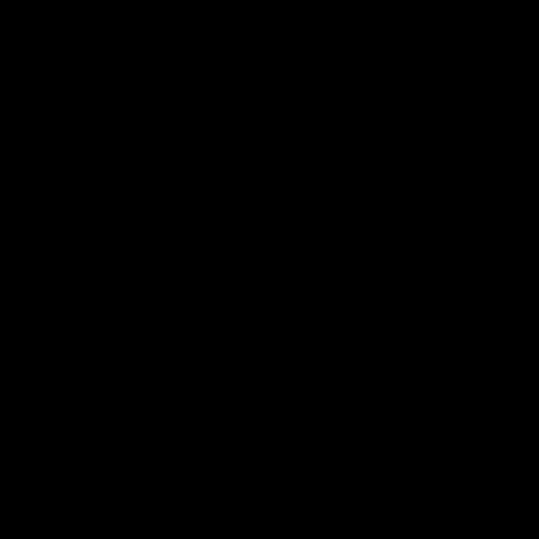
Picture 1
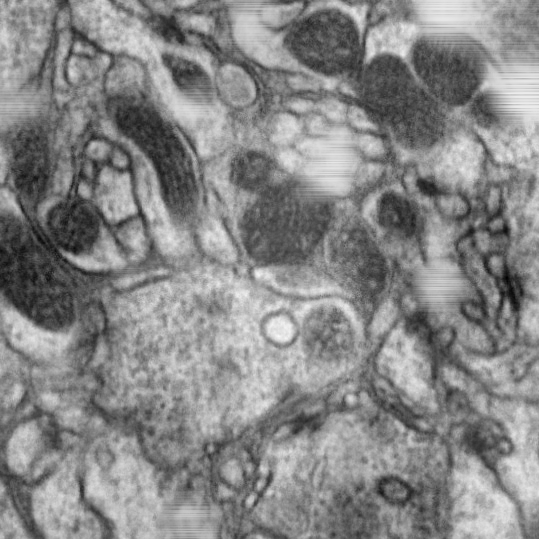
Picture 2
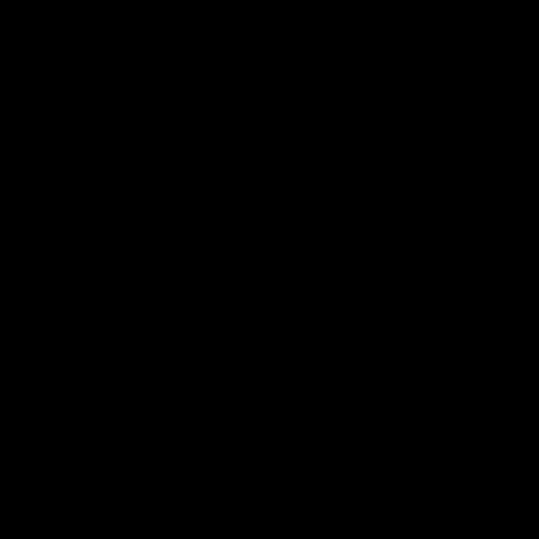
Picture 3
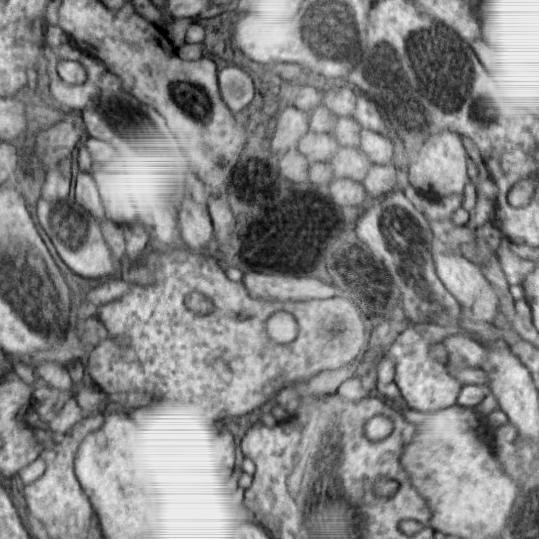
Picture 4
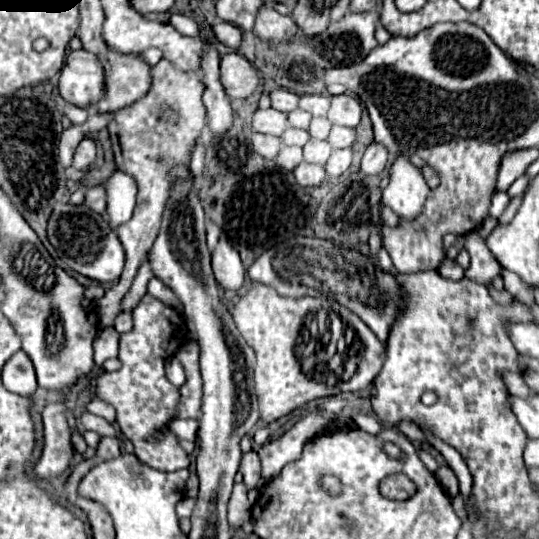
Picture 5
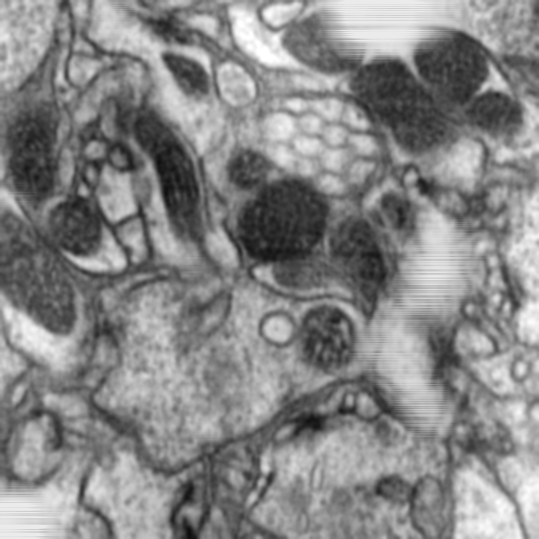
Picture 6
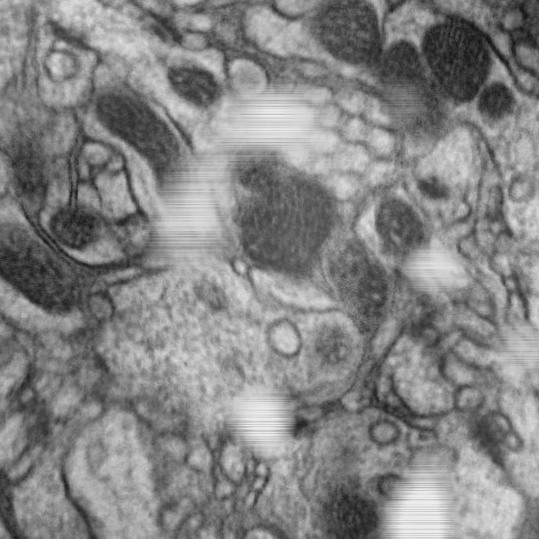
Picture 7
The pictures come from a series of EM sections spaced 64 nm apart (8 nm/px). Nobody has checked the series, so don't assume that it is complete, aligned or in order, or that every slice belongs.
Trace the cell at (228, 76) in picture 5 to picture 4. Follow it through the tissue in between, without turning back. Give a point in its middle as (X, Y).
(236, 85)

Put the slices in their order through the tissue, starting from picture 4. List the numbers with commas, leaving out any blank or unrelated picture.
4, 7, 2, 6, 5

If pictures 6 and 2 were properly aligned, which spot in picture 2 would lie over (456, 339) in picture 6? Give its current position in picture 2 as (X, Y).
(456, 339)

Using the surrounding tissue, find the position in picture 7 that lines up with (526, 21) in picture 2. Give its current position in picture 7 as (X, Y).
(535, 15)

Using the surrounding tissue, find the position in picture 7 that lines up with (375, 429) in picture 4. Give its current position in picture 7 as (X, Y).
(383, 434)

